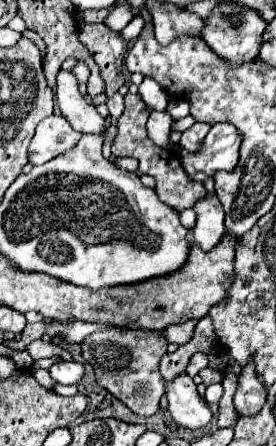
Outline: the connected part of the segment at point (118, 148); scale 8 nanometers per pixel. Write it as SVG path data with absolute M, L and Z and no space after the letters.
M127 93L125 95L125 111L119 119L119 133L117 139L113 141L113 155L125 155L125 157L135 157L139 161L139 173L151 175L155 179L155 191L159 195L159 199L173 207L177 213L181 213L183 209L193 207L199 199L203 199L207 195L203 183L193 183L187 173L183 171L181 163L179 163L179 155L173 151L163 151L161 147L157 147L155 143L149 141L147 137L147 129L145 123L149 119L149 111L145 111L145 103L141 101L139 95Z

